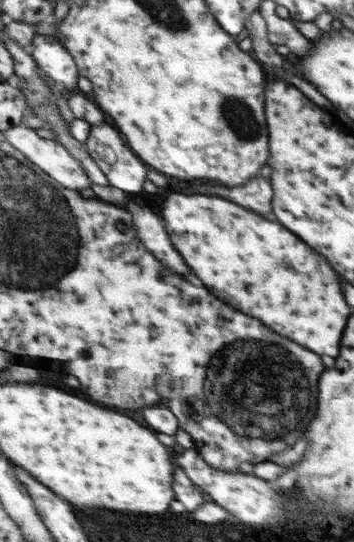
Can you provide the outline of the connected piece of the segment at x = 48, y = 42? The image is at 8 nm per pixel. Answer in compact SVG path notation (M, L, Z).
M37 35L33 42L37 63L60 87L79 91L80 65L68 46L56 36Z

